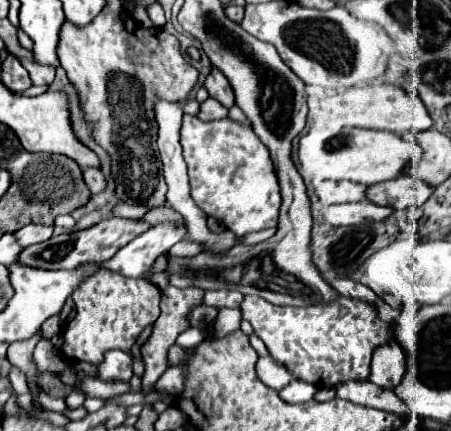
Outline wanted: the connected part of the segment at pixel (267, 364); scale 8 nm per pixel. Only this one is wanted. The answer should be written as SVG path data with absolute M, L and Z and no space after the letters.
M271 356L259 357L256 363L256 373L266 386L270 386L274 390L282 390L288 382L294 380L288 374L288 370L284 370L284 366L280 366L280 362L272 362Z

